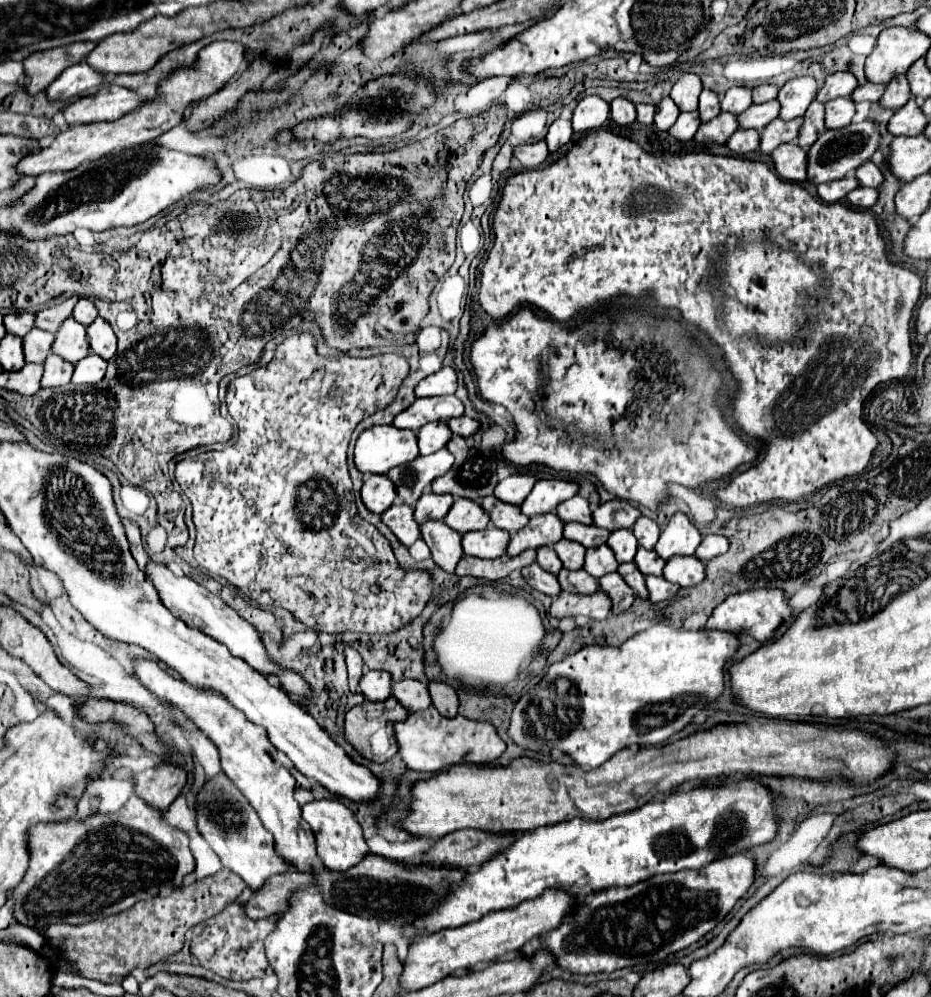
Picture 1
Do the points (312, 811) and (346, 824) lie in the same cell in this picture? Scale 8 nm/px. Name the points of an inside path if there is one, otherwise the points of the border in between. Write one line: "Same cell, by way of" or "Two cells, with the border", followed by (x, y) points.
Same cell, by way of (327, 809), (338, 819)

